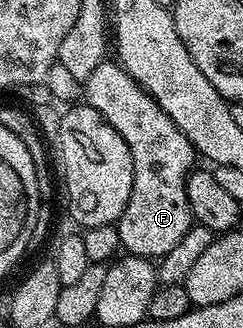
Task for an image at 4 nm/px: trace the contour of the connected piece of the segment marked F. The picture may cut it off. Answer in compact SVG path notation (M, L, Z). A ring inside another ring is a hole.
M116 61L100 63L93 71L93 75L83 84L83 98L87 106L102 113L102 117L119 133L130 149L130 157L134 161L134 185L130 201L126 201L126 209L122 212L115 225L120 234L121 248L129 255L141 255L143 259L159 260L160 256L170 253L182 237L194 225L190 213L190 201L186 201L186 181L198 163L196 150L190 145L186 133L162 113L162 109L140 86L126 73Z

